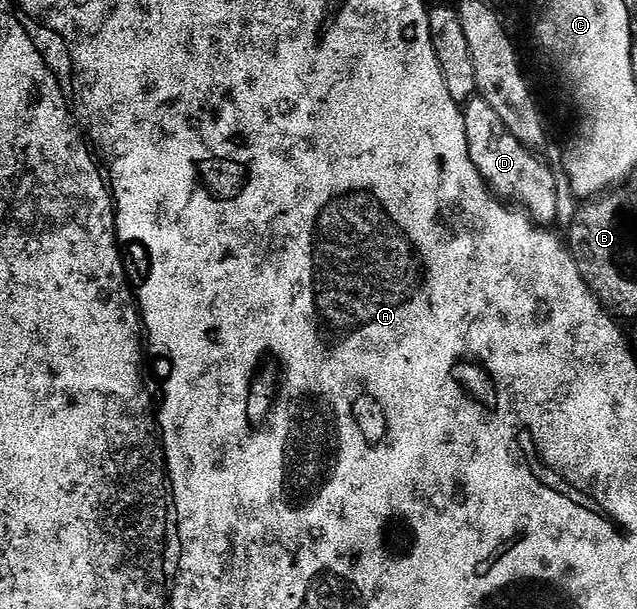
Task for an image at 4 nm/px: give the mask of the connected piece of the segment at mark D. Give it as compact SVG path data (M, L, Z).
M479 96L473 97L464 103L463 113L469 155L486 186L502 202L524 211L536 225L542 228L552 227L552 222L561 210L561 202L557 199L557 178L553 175L552 168L544 166L534 151L515 140L511 132L507 132L507 124L499 120L495 108L491 108L487 100Z

